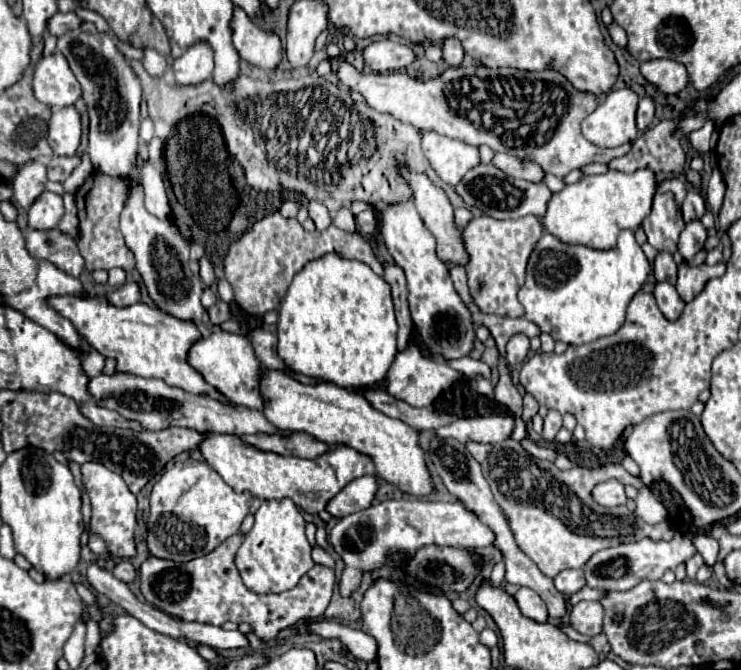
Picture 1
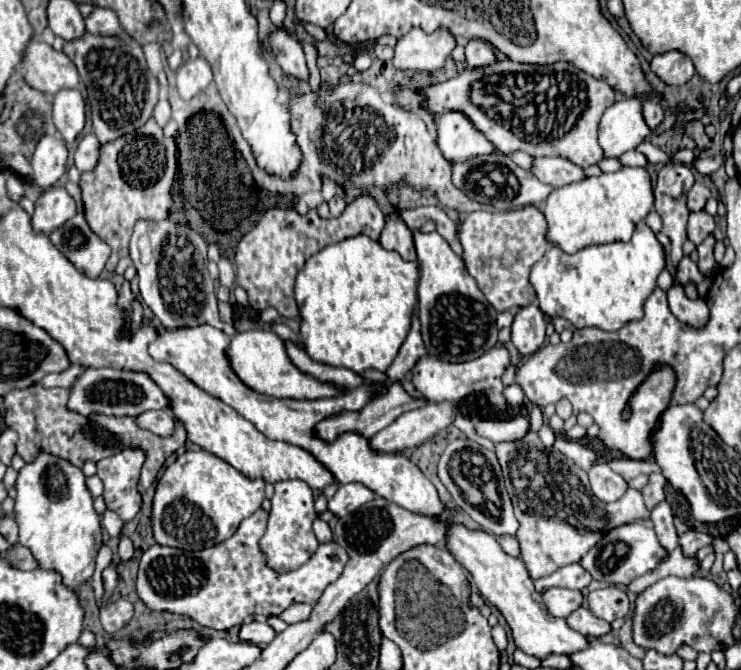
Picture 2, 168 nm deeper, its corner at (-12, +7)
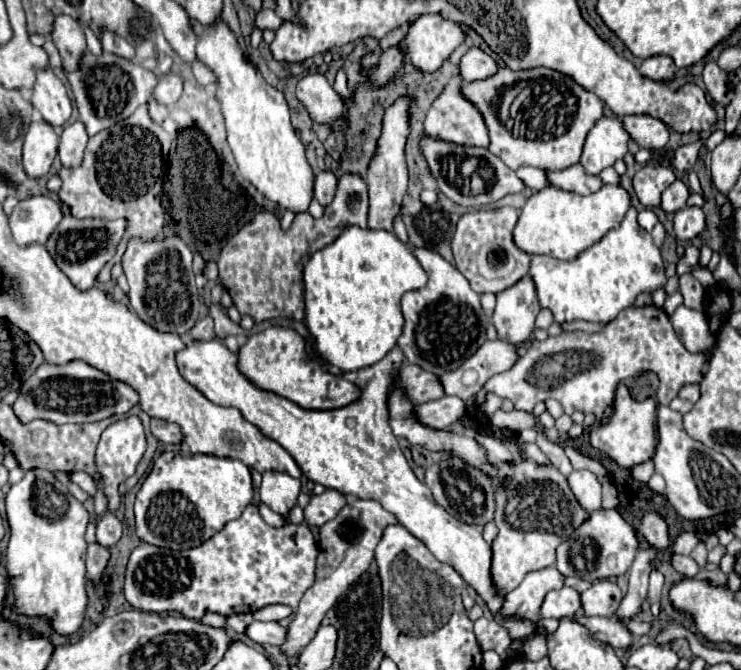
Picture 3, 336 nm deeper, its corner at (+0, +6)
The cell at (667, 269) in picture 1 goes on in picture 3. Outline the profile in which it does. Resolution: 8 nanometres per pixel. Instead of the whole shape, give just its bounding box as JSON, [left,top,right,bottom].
[680,274,706,310]

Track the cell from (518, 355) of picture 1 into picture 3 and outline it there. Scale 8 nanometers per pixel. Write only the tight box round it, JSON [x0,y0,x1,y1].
[492,274,540,344]

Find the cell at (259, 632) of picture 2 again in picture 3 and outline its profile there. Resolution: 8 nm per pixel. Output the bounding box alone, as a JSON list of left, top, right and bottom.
[246,620,286,646]

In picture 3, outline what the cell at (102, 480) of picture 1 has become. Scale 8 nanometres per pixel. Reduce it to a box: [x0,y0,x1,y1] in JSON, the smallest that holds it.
[96,416,146,510]

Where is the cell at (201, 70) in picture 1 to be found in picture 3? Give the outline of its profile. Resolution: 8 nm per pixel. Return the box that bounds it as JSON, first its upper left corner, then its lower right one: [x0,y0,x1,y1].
[152,74,182,106]

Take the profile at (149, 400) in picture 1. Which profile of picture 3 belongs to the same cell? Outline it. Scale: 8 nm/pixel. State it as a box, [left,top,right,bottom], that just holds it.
[12,360,138,424]

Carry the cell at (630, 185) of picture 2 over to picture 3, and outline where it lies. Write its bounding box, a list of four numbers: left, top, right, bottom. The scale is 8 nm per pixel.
[514,184,630,260]

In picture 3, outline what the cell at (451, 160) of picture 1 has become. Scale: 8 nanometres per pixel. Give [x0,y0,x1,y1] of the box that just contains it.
[424,76,490,148]

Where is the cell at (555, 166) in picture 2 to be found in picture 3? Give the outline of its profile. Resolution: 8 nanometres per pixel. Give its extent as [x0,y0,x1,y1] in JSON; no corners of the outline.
[546,164,602,196]

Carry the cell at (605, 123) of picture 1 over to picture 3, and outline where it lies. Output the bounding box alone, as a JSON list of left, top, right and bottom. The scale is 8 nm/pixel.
[580,116,628,176]

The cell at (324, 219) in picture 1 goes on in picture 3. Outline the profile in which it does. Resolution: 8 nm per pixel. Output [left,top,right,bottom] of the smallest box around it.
[314,170,338,206]

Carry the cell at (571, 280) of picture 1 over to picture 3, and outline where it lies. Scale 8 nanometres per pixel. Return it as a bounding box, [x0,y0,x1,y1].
[530,206,666,324]

